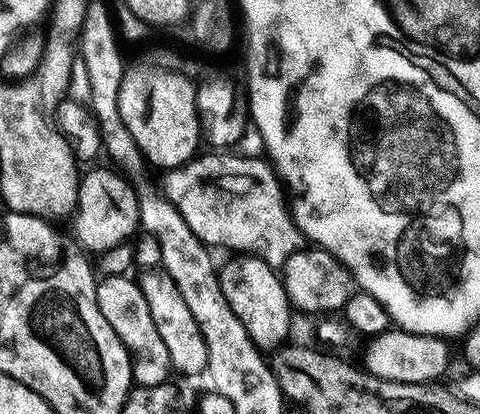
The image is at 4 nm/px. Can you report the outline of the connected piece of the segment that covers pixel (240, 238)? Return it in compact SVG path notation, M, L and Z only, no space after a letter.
M240 153L198 154L184 163L164 172L160 190L164 198L187 221L187 229L199 237L199 241L210 249L226 247L229 253L257 255L268 267L284 268L285 262L297 251L302 250L303 234L287 202L287 191L283 186L272 162L261 157L250 157Z

